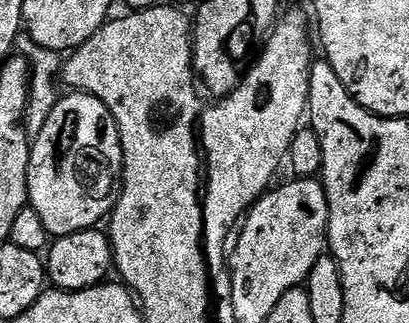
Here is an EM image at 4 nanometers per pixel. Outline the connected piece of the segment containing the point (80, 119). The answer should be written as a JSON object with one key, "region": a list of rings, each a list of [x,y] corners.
{"region":[[[82,92],[60,97],[31,144],[27,173],[29,206],[36,210],[48,235],[90,230],[106,219],[123,189],[123,156],[119,129],[109,108],[97,96]]]}

